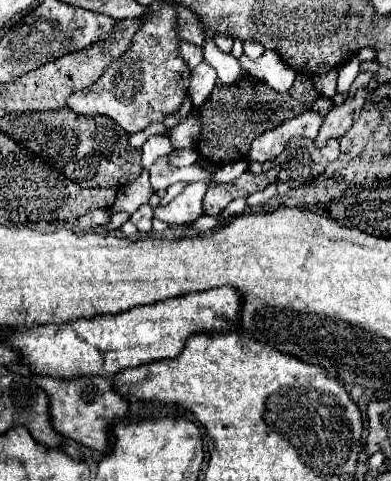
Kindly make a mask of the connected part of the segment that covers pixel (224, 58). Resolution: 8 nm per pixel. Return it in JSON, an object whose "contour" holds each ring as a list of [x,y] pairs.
{"contour":[[[212,40],[204,44],[204,61],[216,68],[219,79],[226,85],[233,84],[241,77],[239,62],[231,54],[218,50]]]}

